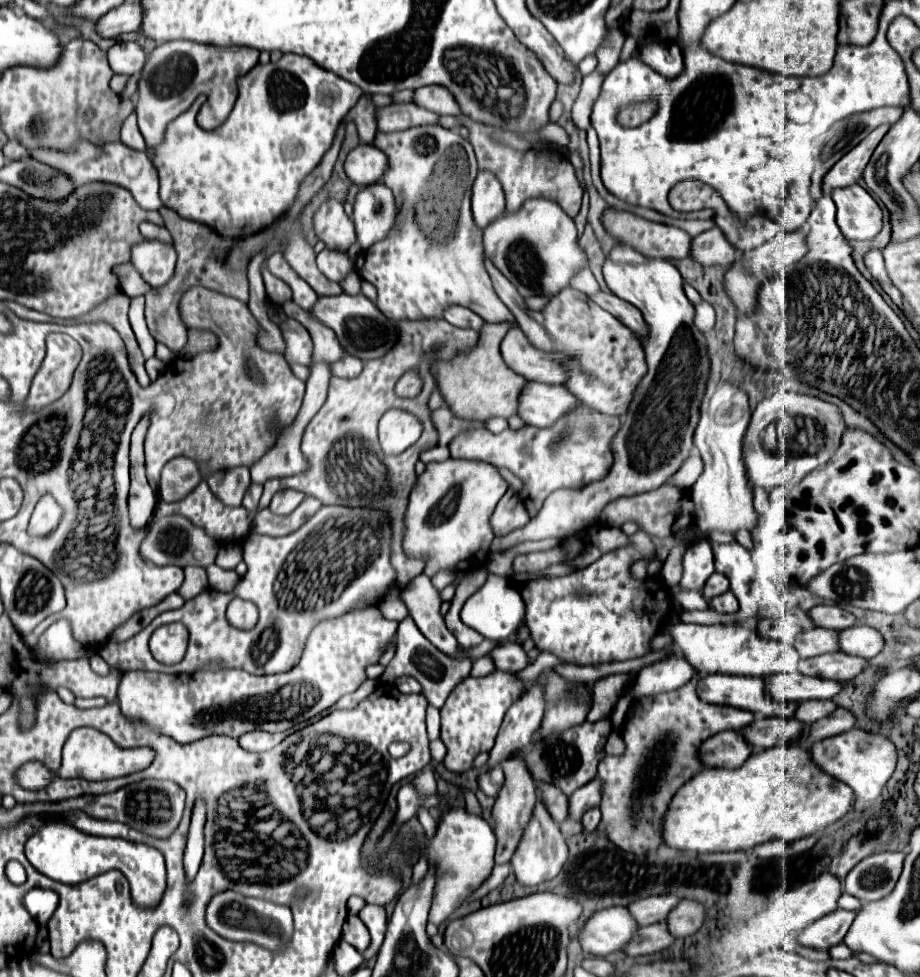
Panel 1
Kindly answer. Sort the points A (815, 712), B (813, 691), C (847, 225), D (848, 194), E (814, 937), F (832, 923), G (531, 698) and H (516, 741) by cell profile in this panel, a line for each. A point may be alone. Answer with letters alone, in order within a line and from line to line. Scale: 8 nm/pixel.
A
B
C D
E F
G H

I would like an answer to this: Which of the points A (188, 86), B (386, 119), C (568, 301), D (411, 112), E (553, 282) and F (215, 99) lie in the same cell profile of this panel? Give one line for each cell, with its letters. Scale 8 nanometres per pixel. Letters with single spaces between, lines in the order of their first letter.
A F
B D
C
E

